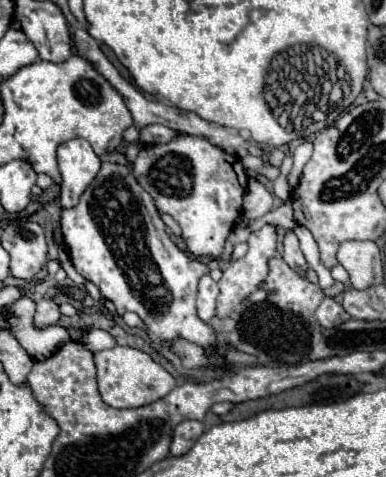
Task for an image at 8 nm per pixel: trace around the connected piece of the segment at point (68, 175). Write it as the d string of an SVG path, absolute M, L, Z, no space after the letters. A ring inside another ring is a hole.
M72 138L58 148L58 166L62 174L60 202L64 208L76 206L80 194L96 178L100 170L100 158L88 144L88 140Z

